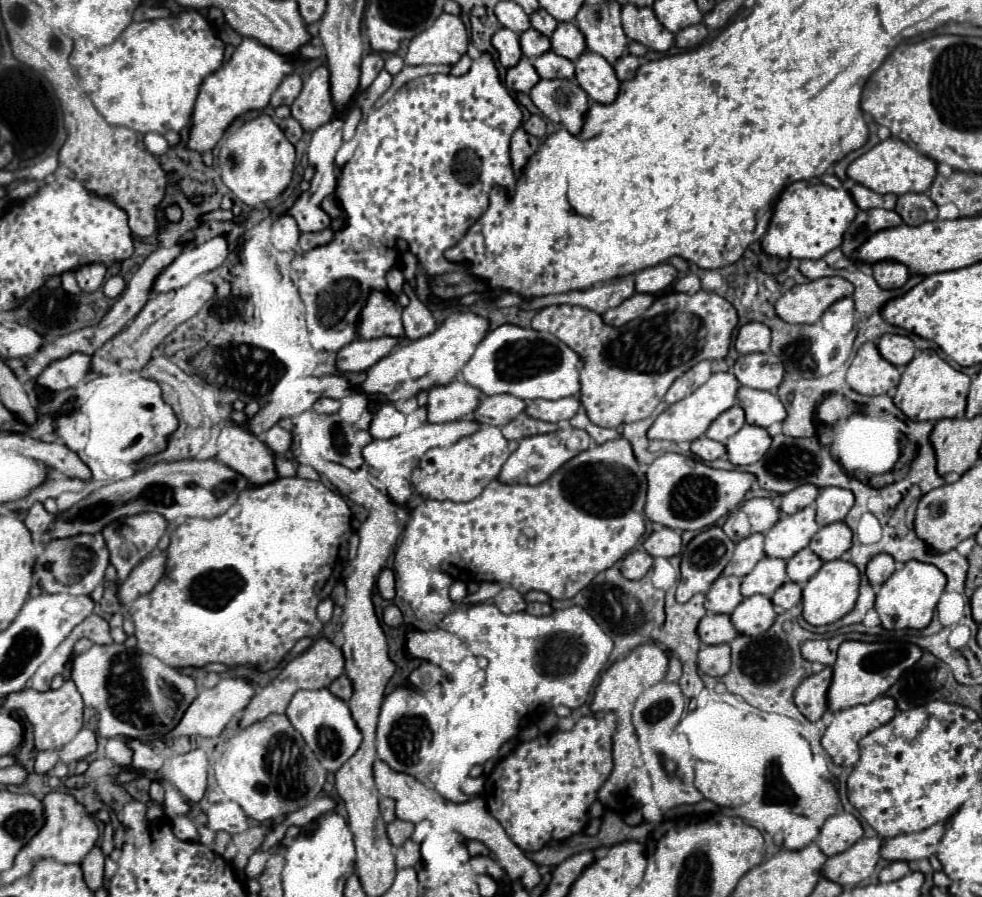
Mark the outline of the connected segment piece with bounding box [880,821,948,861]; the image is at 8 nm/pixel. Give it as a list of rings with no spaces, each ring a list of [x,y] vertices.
[[[940,821],[932,825],[932,829],[924,829],[924,833],[910,833],[892,839],[884,839],[880,847],[880,857],[886,861],[914,861],[926,859],[936,853],[940,837],[944,835],[948,823]]]

